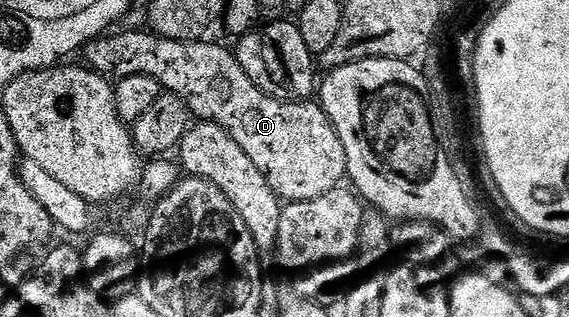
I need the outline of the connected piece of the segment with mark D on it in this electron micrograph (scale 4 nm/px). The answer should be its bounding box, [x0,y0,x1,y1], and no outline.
[84,29,347,203]

